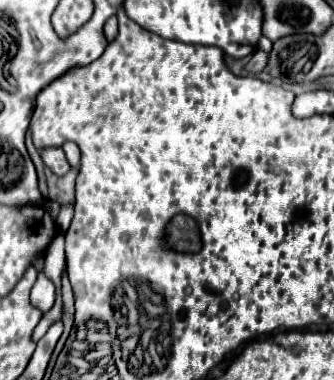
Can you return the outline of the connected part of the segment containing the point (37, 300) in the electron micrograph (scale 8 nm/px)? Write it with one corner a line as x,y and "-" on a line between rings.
43,259
35,267
39,269
39,277
37,277
37,283
31,289
31,305
35,305
41,311
47,311
47,309
51,309
51,305
55,301
55,285
41,271

